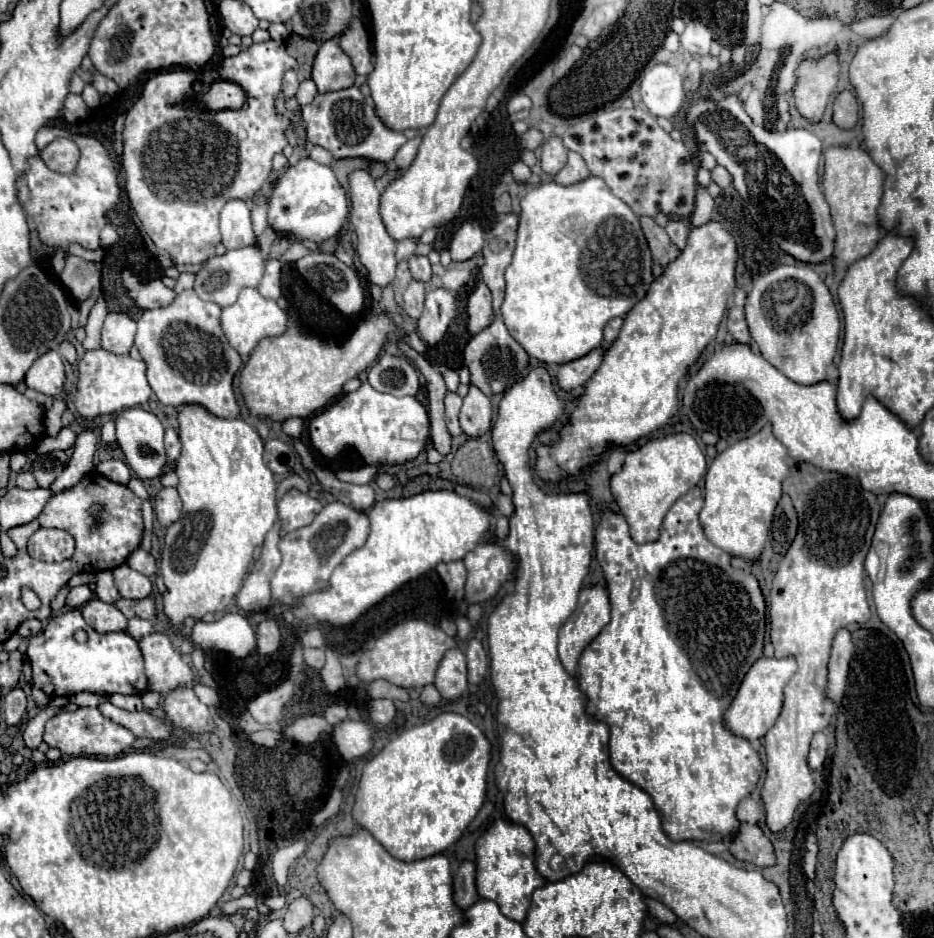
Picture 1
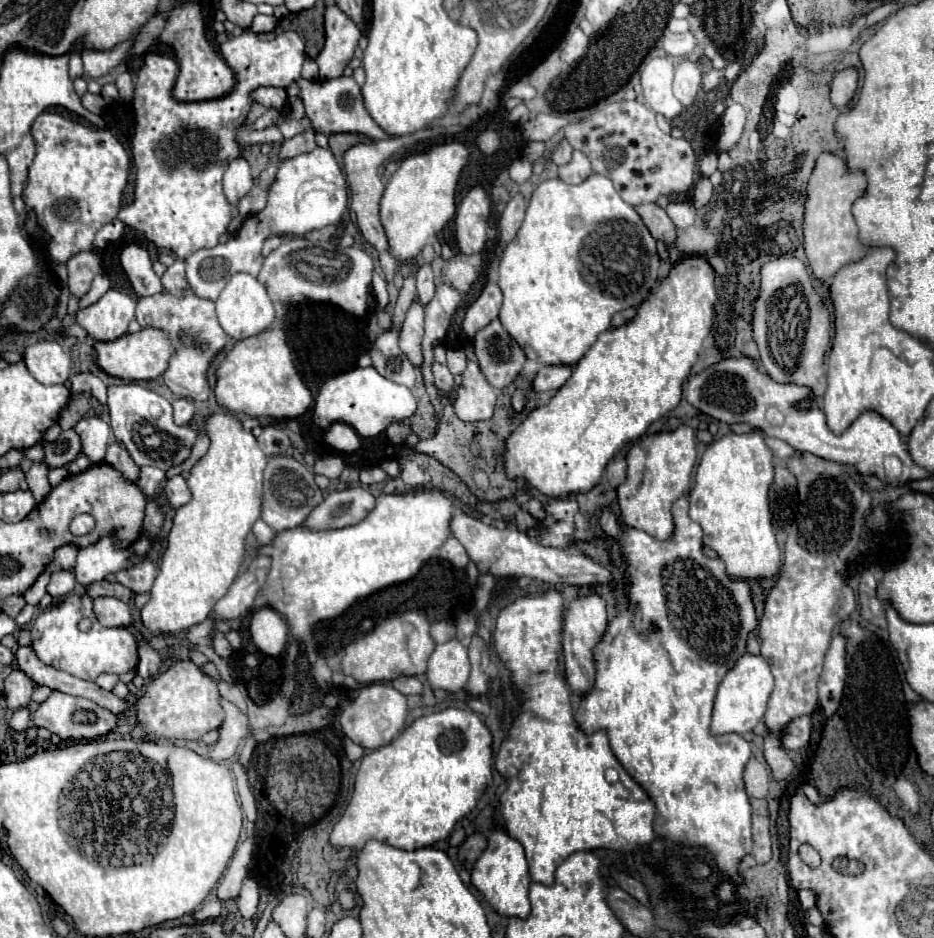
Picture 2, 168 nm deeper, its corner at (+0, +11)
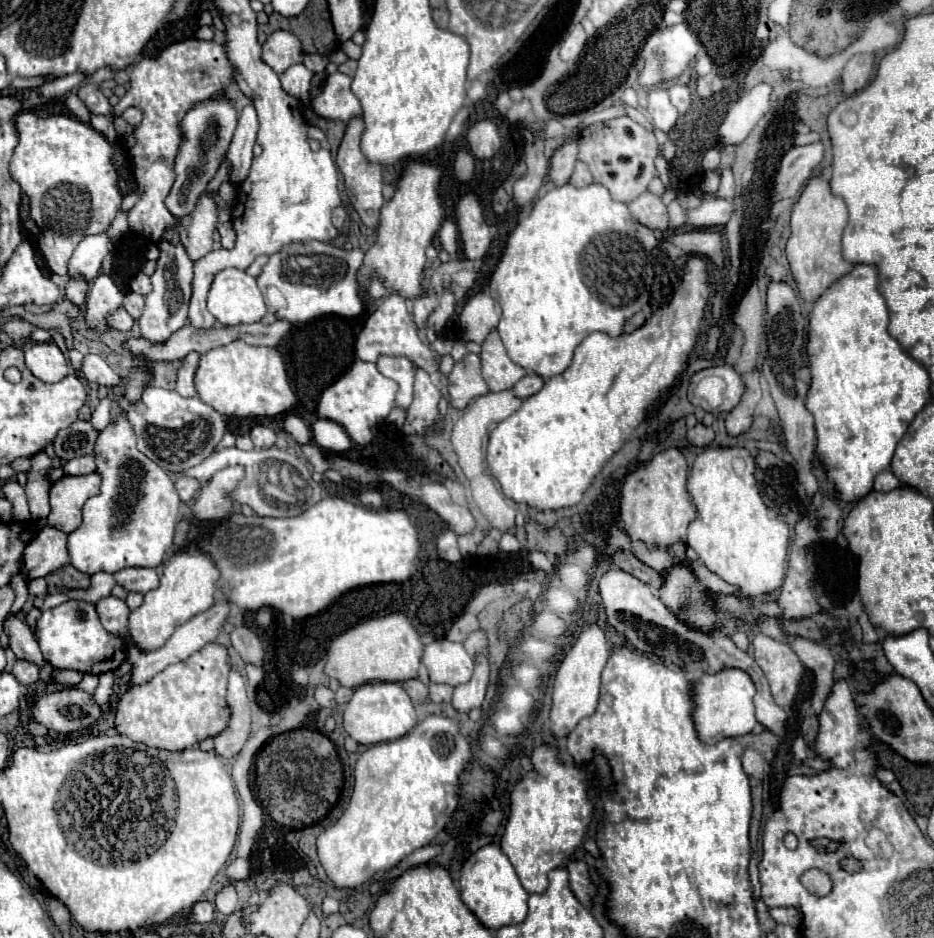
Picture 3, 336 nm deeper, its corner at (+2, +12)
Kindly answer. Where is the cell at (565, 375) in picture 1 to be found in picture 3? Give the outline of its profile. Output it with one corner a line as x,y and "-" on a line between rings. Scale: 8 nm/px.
527,374
525,378
521,378
521,380
513,386
513,390
515,390
515,394
519,394
519,398
529,398
529,396
537,394
537,392
543,388
543,384
545,384
545,380
543,380
541,376
537,376
537,374

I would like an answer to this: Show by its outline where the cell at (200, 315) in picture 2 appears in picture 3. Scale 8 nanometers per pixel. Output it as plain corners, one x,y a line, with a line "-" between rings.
129,292
129,294
125,294
125,304
123,306
135,320
139,320
141,314
143,314
143,308
145,308
145,298
139,296
139,294

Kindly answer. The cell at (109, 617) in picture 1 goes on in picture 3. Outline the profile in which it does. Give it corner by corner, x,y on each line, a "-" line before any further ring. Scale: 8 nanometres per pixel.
115,596
101,598
97,602
97,614
99,614
99,620
107,632
129,638
129,630
127,630
129,608
127,608
125,600
115,598

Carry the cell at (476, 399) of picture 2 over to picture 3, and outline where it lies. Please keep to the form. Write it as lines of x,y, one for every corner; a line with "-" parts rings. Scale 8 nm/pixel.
467,354
461,362
453,366
449,374
449,402
453,408
465,408
471,400
485,396
489,392
483,376
481,362
477,354

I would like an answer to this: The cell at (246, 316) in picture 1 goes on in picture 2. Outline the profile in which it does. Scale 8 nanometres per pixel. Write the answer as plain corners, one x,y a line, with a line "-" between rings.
235,273
227,281
225,289
221,291
221,295
215,301
215,311
217,311
217,319
219,319
219,325
223,327
223,331
237,341
269,329
275,319
273,303
269,299
265,287
253,275
247,275
247,273

